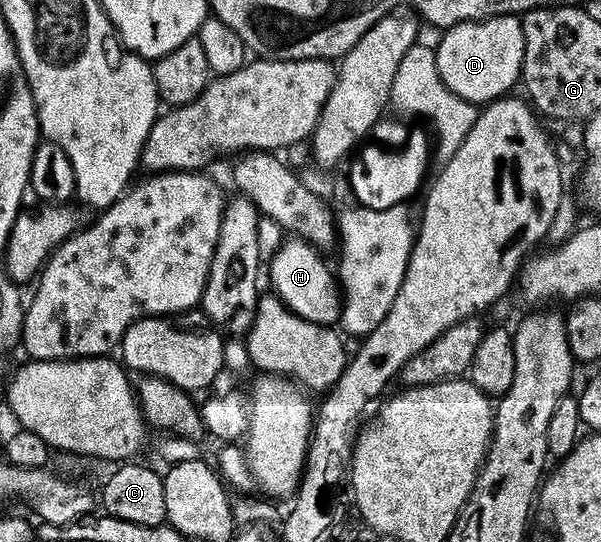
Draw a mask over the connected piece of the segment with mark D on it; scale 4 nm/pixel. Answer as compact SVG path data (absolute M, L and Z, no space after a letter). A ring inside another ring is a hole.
M490 16L486 20L466 20L445 29L435 54L436 66L444 86L453 94L477 106L485 106L491 100L505 97L513 84L519 83L524 62L524 30L521 19L517 16Z

